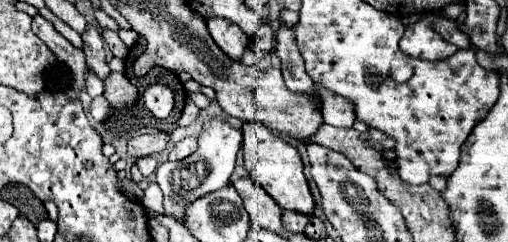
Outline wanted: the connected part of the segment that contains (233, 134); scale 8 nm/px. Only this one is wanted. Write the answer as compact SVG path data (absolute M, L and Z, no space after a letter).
M214 119L206 123L202 135L198 137L198 151L192 153L192 157L186 157L178 163L168 163L168 161L162 163L156 171L156 183L164 193L164 213L182 223L186 221L186 209L192 201L226 187L234 171L240 143L242 143L242 131L230 127L226 121Z

